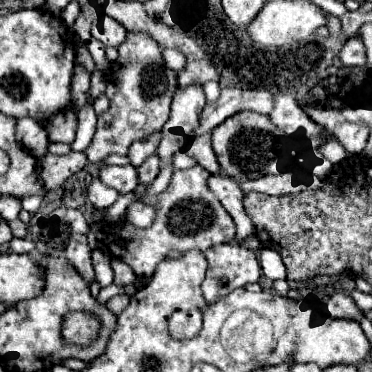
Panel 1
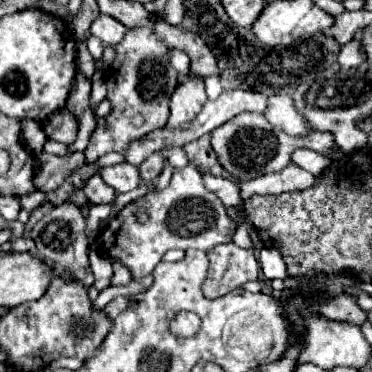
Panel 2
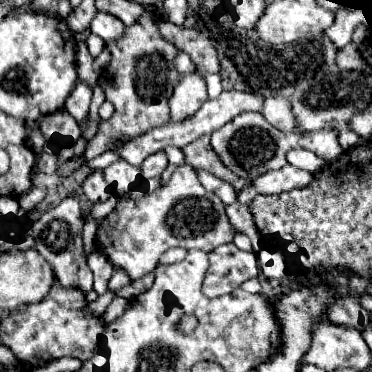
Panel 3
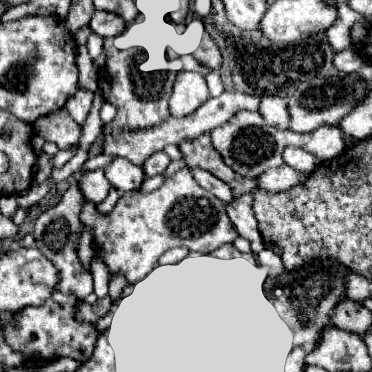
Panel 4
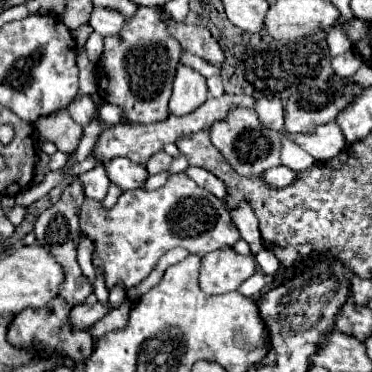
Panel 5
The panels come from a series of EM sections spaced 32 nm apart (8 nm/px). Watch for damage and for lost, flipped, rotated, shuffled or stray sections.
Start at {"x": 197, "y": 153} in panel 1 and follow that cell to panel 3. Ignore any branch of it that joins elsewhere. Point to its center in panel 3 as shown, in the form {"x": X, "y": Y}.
{"x": 200, "y": 154}

